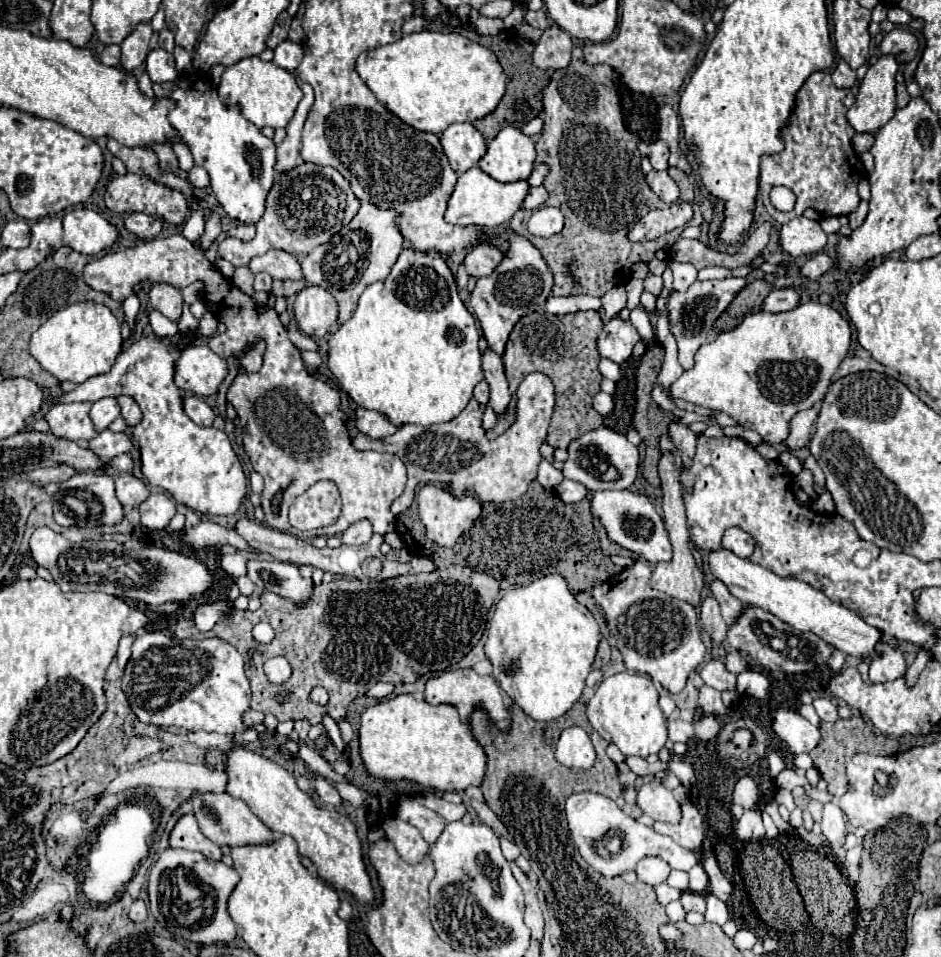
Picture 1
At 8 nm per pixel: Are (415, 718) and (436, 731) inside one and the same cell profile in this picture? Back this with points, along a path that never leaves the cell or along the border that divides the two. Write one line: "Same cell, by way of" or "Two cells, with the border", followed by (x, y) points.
Same cell, by way of (426, 724)

